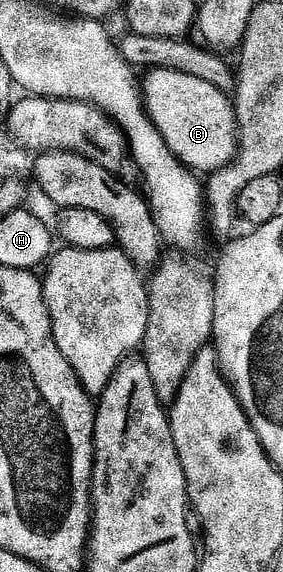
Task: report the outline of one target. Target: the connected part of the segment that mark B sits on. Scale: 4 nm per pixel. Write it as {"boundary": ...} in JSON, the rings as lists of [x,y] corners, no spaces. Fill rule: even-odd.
{"boundary":[[[151,69],[145,76],[140,92],[146,116],[187,169],[209,175],[234,160],[238,152],[238,118],[234,116],[233,100],[223,90],[175,69]]]}

